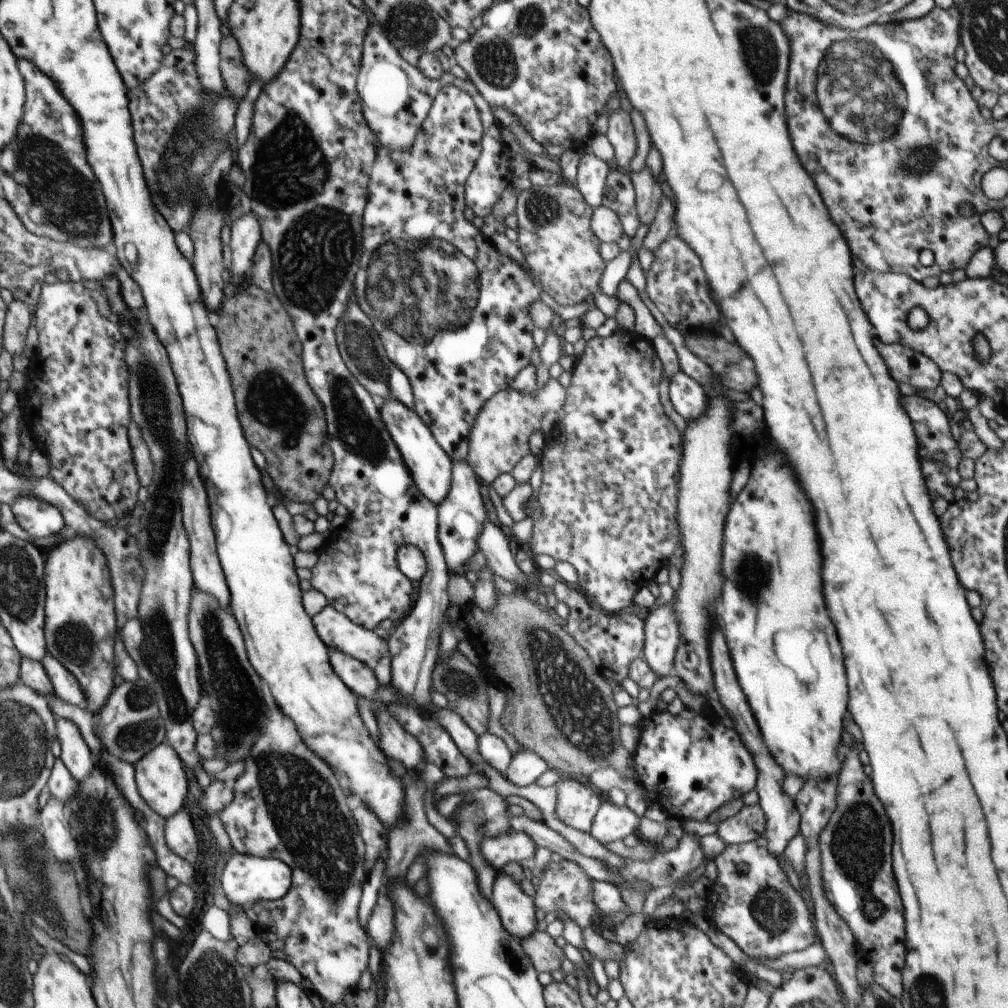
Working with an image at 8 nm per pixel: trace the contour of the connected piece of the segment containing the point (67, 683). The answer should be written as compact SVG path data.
M45 656L41 662L46 670L46 675L52 682L55 696L58 696L64 702L78 706L82 709L88 709L88 700L84 689L79 681L67 670L66 666L60 664L55 657Z

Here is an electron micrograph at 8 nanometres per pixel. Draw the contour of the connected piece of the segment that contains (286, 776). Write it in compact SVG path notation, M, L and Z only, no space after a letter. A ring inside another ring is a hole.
M275 703L265 729L252 741L244 753L244 774L234 784L234 800L222 808L220 822L230 838L231 846L240 854L278 859L292 870L292 885L278 900L254 902L257 926L262 940L271 949L271 957L288 961L303 980L331 1005L342 1003L347 992L358 988L362 972L368 969L370 944L359 923L359 905L369 870L364 860L365 846L358 834L356 822L346 804L346 795L333 770L308 749L294 722L288 720Z

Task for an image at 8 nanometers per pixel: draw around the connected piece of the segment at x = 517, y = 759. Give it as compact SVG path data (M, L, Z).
M521 748L511 756L512 762L508 766L507 780L515 786L526 787L538 780L547 770L547 763L534 752Z

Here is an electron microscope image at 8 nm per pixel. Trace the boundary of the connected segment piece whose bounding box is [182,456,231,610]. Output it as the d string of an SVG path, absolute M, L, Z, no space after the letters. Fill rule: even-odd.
M188 456L184 472L184 488L182 490L184 529L188 530L191 538L191 566L192 573L195 574L196 590L202 590L208 596L214 596L218 600L220 608L228 610L228 608L231 608L231 590L227 584L226 574L223 572L222 562L220 562L218 556L218 542L215 540L214 523L210 516L206 488L202 478L198 474L198 466L193 456Z

